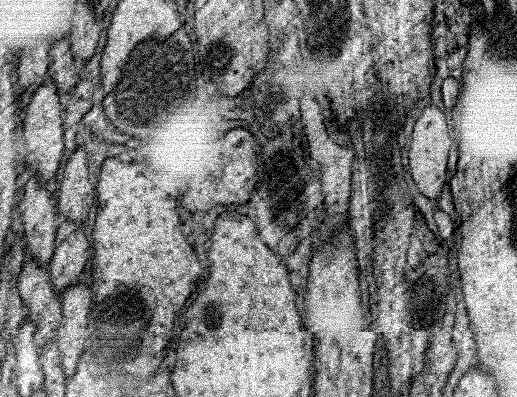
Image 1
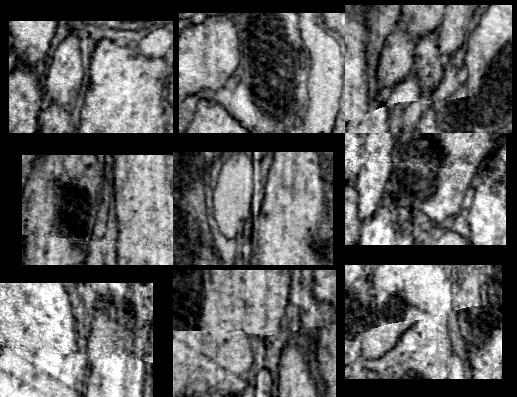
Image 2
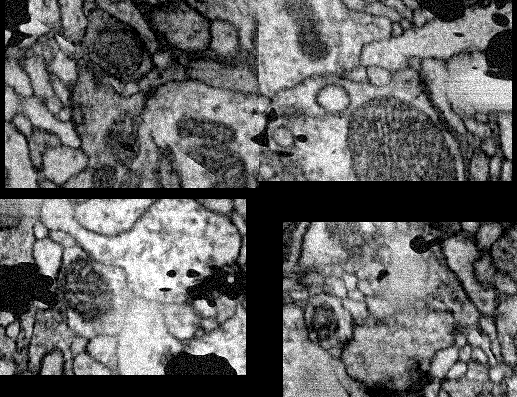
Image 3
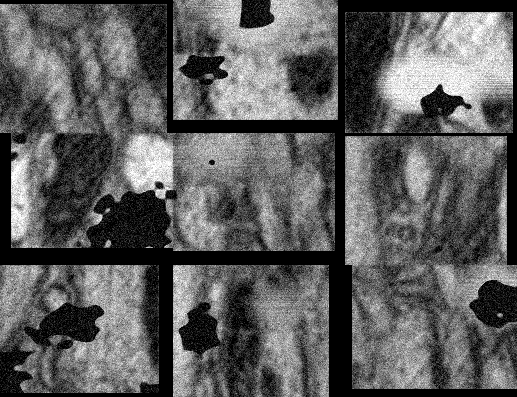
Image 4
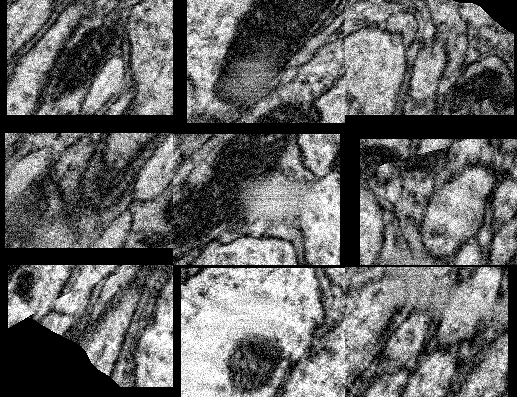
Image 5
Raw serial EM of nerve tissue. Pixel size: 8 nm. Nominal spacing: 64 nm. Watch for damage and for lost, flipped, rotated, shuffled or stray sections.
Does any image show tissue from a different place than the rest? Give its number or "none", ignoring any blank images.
3

